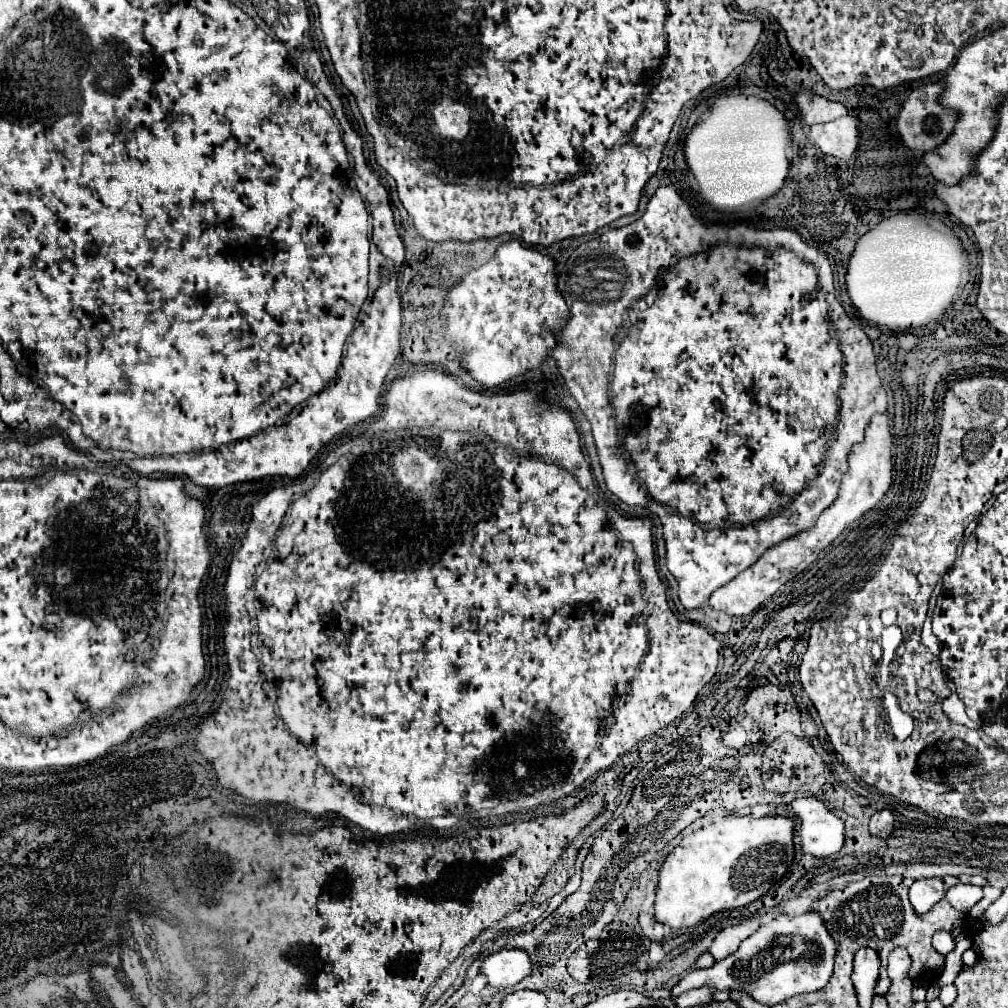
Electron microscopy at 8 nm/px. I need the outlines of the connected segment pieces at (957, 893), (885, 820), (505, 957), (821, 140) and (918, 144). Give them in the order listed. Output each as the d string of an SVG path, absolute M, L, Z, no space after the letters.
M959 883L959 885L955 885L955 887L951 887L951 889L947 891L945 899L947 899L955 909L959 909L961 913L969 913L971 907L973 907L977 901L983 899L983 889L977 887L977 885L963 885L963 883Z
M883 809L883 811L879 811L879 813L875 813L873 817L871 817L871 821L869 821L869 831L873 833L873 835L877 835L877 837L889 837L891 835L891 831L893 831L893 815L891 815L891 811L889 809Z
M503 949L483 961L481 973L491 987L503 991L533 975L533 963L523 949Z
M841 117L829 123L811 125L811 137L815 145L837 159L849 159L859 145L859 127L855 117Z
M931 83L931 85L921 85L911 91L909 99L905 101L899 119L897 119L897 129L909 149L919 149L919 151L933 151L939 145L945 143L945 139L953 133L953 127L957 123L957 113L953 109L945 109L939 103L939 95L943 93L943 83Z

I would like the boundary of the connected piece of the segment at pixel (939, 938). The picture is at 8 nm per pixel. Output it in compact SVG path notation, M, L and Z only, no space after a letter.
M937 931L937 933L933 935L933 947L935 947L941 955L947 955L947 953L953 951L955 941L953 941L953 937L951 937L947 931Z

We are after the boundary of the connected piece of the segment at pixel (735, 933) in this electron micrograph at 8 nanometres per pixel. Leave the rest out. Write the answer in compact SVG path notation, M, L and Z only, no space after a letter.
M743 921L743 923L739 923L739 925L731 925L731 927L721 929L721 931L717 933L713 945L709 947L711 955L713 955L717 961L723 959L723 957L727 957L729 953L733 953L733 951L739 947L739 943L741 943L743 939L747 939L747 937L749 937L751 933L755 933L757 929L759 929L759 921Z

